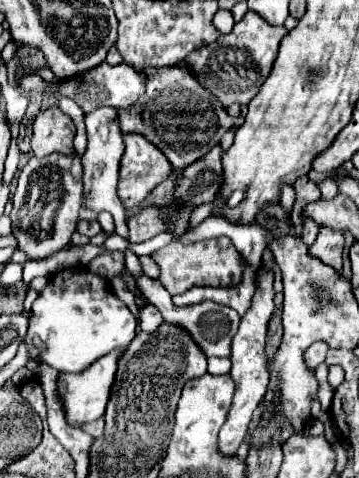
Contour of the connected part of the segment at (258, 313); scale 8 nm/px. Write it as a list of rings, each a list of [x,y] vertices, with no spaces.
[[[265,272],[257,278],[257,292],[253,296],[253,304],[251,308],[247,310],[247,314],[241,318],[241,326],[239,326],[239,332],[235,334],[233,338],[233,346],[231,346],[231,378],[235,380],[237,384],[237,392],[233,396],[233,404],[231,404],[231,410],[227,414],[227,420],[225,420],[225,426],[221,428],[219,432],[219,450],[221,454],[227,454],[227,456],[235,456],[245,434],[247,434],[247,428],[249,428],[249,422],[251,422],[251,416],[255,412],[255,408],[259,406],[263,394],[267,392],[267,382],[269,382],[269,374],[267,374],[267,362],[269,358],[265,356],[265,332],[267,332],[267,322],[275,310],[275,304],[273,304],[273,274],[271,272]]]

